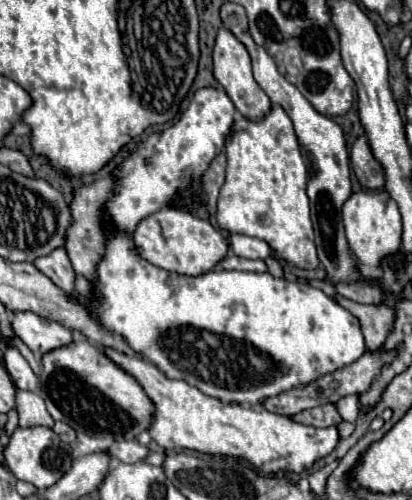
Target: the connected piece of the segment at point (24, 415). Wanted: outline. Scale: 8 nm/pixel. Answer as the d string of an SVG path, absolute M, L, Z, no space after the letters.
M17 391L17 411L19 411L19 427L35 427L35 425L53 427L53 419L45 409L43 399L33 391Z

